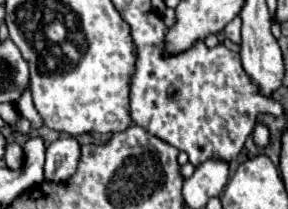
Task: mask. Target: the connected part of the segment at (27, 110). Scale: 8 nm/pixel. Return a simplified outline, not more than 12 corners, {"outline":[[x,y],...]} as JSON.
{"outline":[[30,88],[16,102],[20,116],[40,128],[42,116],[32,104]]}

